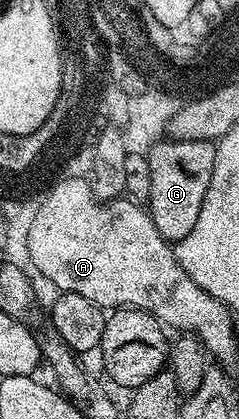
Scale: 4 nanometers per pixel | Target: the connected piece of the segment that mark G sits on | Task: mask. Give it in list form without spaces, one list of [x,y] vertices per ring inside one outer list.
[[[159,140],[146,151],[153,183],[149,191],[149,213],[165,241],[174,244],[193,232],[193,224],[197,224],[197,216],[201,216],[201,204],[209,188],[209,180],[213,180],[215,148],[216,143],[211,140],[185,141],[175,145],[166,145]]]

